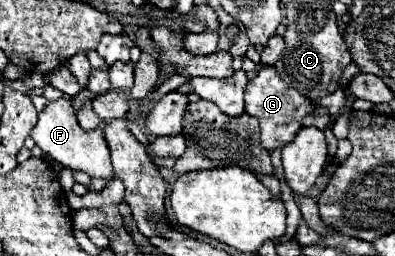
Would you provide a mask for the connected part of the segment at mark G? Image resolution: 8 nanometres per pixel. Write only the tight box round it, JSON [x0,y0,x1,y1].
[244,66,316,154]

